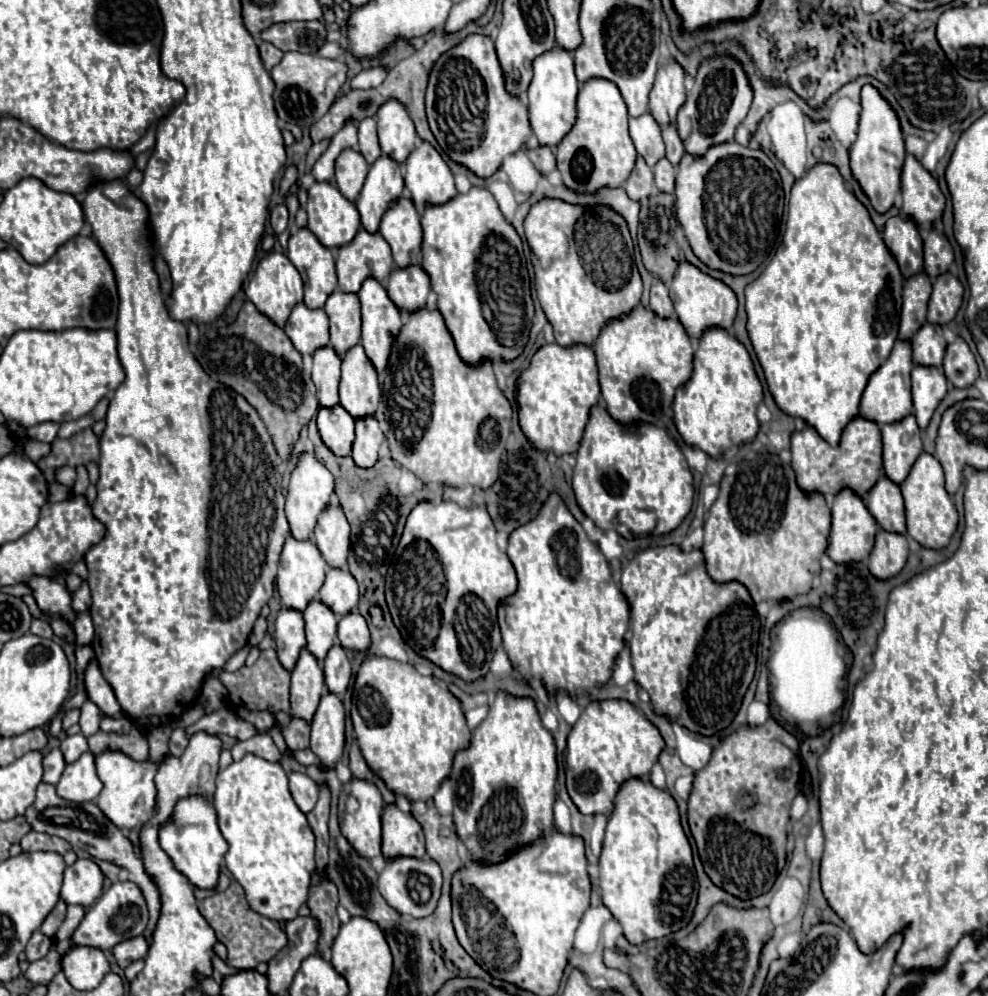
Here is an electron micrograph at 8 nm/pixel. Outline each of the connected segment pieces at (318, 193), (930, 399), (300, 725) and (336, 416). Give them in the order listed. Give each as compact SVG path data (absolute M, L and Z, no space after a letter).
M314 182L308 188L308 230L326 246L326 248L340 248L352 242L356 230L360 230L360 216L352 202L348 202L340 190L330 182Z
M914 366L914 370L912 370L912 402L914 402L914 418L920 426L920 430L928 428L934 410L946 396L946 390L948 390L948 382L946 382L942 370Z
M292 718L292 724L288 728L282 728L282 736L284 736L288 748L292 748L292 750L294 750L294 746L308 746L310 726L304 720Z
M342 406L332 410L318 410L318 432L334 456L348 456L352 452L354 422Z

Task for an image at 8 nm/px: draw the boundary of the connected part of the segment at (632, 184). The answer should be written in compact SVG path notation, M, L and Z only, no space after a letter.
M638 158L636 170L632 170L628 182L624 184L624 190L634 202L644 202L654 194L654 174L652 168L648 168L648 164L644 162L644 158Z

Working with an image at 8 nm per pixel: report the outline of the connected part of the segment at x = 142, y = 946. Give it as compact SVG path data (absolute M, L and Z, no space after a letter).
M136 936L136 938L124 940L124 942L116 944L112 948L112 952L114 952L114 958L116 958L118 966L126 968L134 960L140 960L140 958L146 956L146 952L148 952L148 940L144 936Z

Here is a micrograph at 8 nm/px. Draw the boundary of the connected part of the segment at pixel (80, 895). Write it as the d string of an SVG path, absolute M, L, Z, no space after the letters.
M76 860L64 870L60 898L66 904L90 906L102 892L104 874L94 860Z

